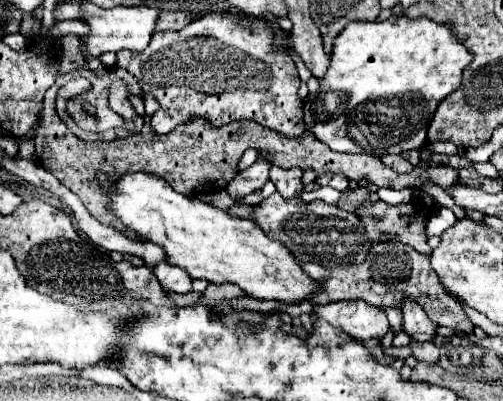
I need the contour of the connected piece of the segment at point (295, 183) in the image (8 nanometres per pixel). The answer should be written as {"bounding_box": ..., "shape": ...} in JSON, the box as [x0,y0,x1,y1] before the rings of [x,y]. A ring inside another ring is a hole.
{"bounding_box":[270,165,302,199],"shape":[[[276,165],[270,167],[270,181],[276,185],[276,191],[278,191],[284,199],[294,197],[294,195],[302,189],[300,177],[302,177],[302,171],[296,171],[296,169],[284,171],[284,169],[276,167]]]}

